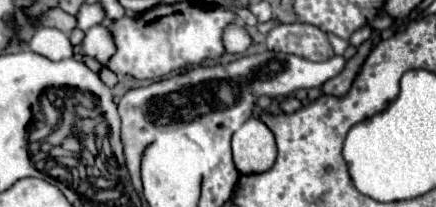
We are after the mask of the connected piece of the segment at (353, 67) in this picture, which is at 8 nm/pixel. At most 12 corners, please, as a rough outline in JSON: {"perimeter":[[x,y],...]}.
{"perimeter":[[371,40],[357,48],[343,72],[325,82],[321,92],[345,96],[371,50]]}

